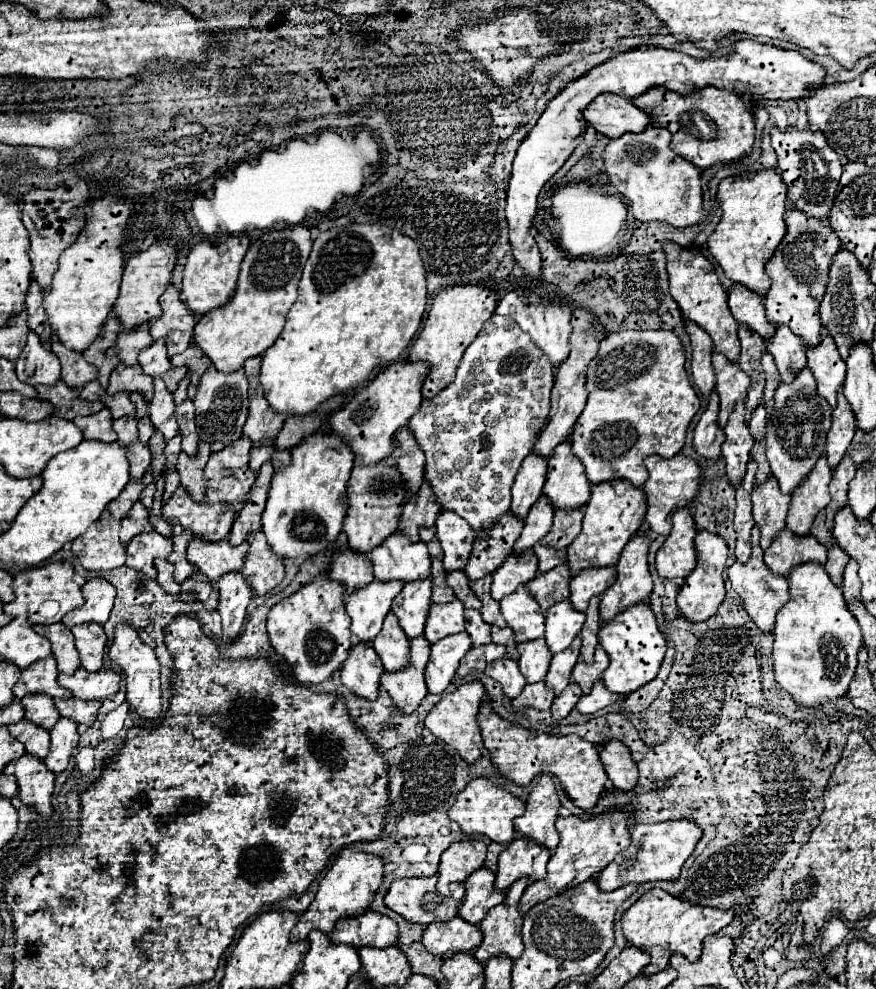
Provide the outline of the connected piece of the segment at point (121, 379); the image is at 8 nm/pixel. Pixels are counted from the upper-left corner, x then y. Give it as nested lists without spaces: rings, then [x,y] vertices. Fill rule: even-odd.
[[[120,363],[112,375],[110,375],[110,385],[106,389],[108,393],[116,393],[116,391],[140,391],[144,395],[146,401],[152,399],[152,393],[154,393],[154,385],[152,385],[152,377],[146,375],[142,371],[140,365],[136,367],[128,367],[124,363]]]

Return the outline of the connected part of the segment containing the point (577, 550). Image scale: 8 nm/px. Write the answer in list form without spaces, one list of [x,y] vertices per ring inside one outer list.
[[[612,479],[592,485],[592,497],[586,503],[582,531],[568,547],[568,563],[572,571],[580,571],[590,565],[590,555],[598,567],[610,567],[618,561],[624,545],[640,529],[646,513],[646,495],[642,489],[634,487],[630,481]]]

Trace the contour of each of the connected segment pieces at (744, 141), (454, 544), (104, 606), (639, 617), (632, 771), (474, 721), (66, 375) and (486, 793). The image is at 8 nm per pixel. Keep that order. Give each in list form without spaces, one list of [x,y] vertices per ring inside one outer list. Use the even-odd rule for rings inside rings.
[[[650,87],[630,101],[642,109],[652,123],[668,129],[672,133],[672,149],[698,169],[706,169],[714,163],[738,161],[752,153],[754,115],[734,91],[704,87],[688,95],[678,95],[670,89]]]
[[[444,509],[438,513],[436,529],[438,529],[436,535],[440,539],[440,545],[444,549],[444,569],[448,573],[456,569],[464,569],[474,541],[472,527],[458,513]]]
[[[94,577],[82,585],[82,593],[86,599],[84,605],[78,609],[72,609],[72,613],[68,613],[62,623],[66,627],[90,623],[90,621],[104,625],[114,607],[114,597],[116,597],[114,585],[108,583],[104,577]]]
[[[648,603],[630,605],[618,613],[610,623],[598,631],[598,641],[610,657],[610,667],[604,671],[604,685],[608,691],[618,695],[630,695],[658,675],[662,659],[666,655],[666,639],[658,629],[654,611]]]
[[[610,739],[600,751],[600,761],[616,789],[630,791],[636,787],[638,769],[624,743],[620,743],[618,739]]]
[[[480,681],[464,683],[454,693],[442,697],[424,719],[426,729],[430,729],[430,733],[436,735],[438,739],[442,739],[444,743],[452,745],[460,753],[460,757],[468,763],[474,763],[482,755],[482,735],[480,735],[480,727],[478,727],[478,709],[482,705],[484,695],[486,695],[486,689]]]
[[[56,333],[52,335],[50,345],[52,345],[52,351],[58,355],[58,359],[62,363],[62,379],[70,387],[78,387],[80,389],[80,387],[84,387],[84,383],[88,383],[88,381],[92,381],[92,379],[98,377],[98,369],[94,365],[90,365],[82,357],[82,353],[72,351],[72,349],[66,349],[60,343],[60,339],[58,339]]]
[[[488,777],[472,779],[462,793],[458,793],[456,803],[448,809],[448,817],[460,825],[468,837],[488,837],[496,843],[510,843],[514,839],[514,817],[524,813],[524,801],[514,797],[502,787],[496,787]]]

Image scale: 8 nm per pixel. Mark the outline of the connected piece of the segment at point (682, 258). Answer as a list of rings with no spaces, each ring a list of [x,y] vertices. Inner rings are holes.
[[[672,241],[662,245],[666,251],[666,269],[670,277],[670,295],[680,305],[684,319],[698,323],[714,341],[714,349],[724,353],[730,361],[738,361],[740,355],[740,341],[738,341],[738,323],[730,313],[726,291],[722,289],[714,265],[702,255],[694,253],[688,247],[680,247]]]

